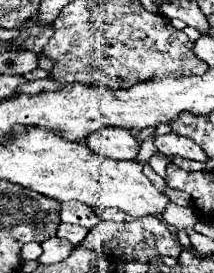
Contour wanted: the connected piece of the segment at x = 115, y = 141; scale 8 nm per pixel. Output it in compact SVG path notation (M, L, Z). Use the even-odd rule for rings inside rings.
M104 126L104 128L96 130L94 134L90 134L88 140L90 140L88 146L94 152L98 152L106 158L114 158L114 160L126 160L126 148L128 148L128 152L134 152L134 158L136 158L138 148L140 148L136 138L120 126Z

